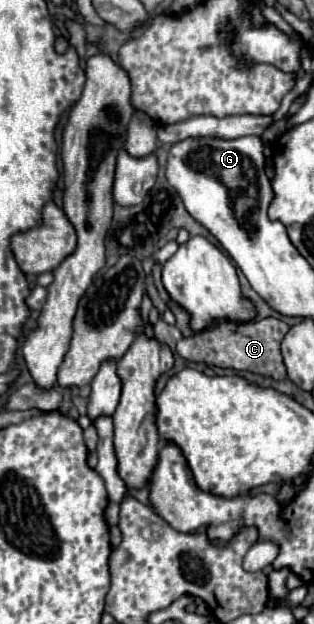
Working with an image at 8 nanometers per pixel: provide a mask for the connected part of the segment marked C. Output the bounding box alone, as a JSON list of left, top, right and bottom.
[176,319,290,381]

